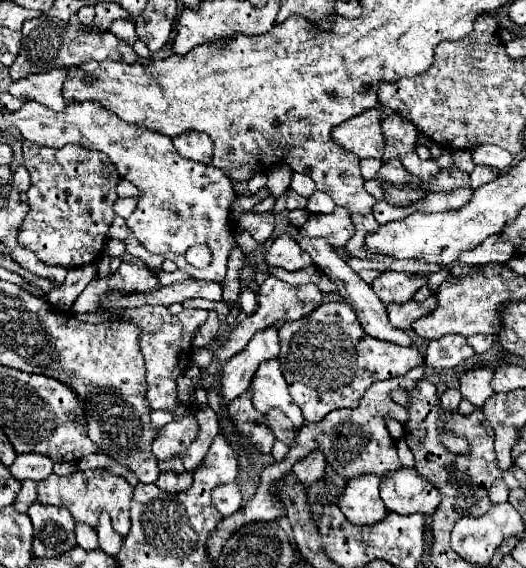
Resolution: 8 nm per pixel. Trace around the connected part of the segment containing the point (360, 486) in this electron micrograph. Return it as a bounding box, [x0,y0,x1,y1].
[337,474,387,524]

